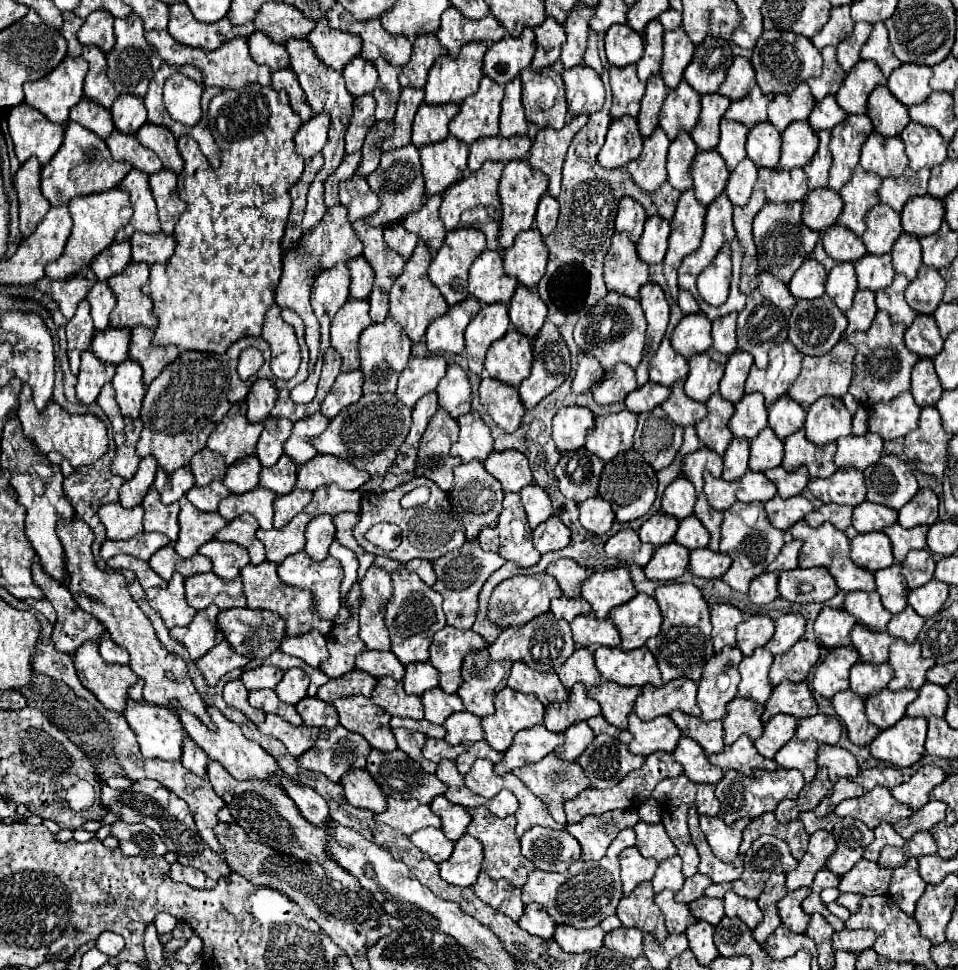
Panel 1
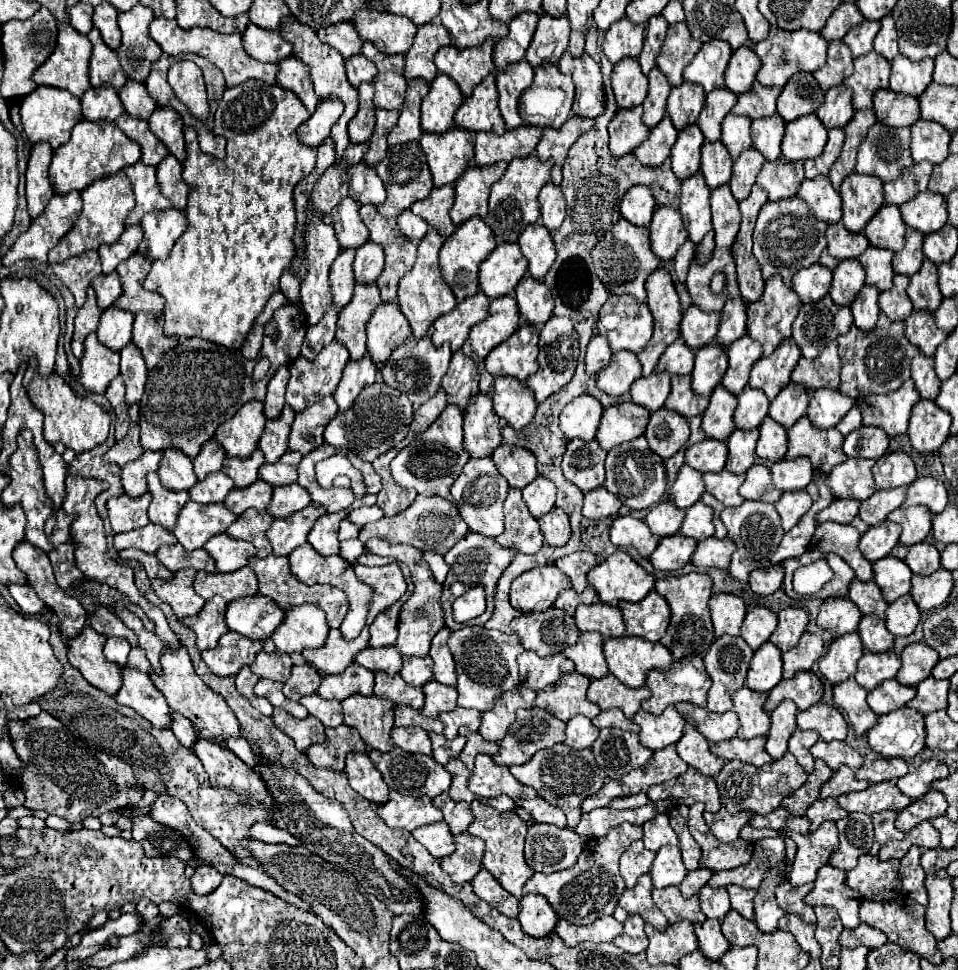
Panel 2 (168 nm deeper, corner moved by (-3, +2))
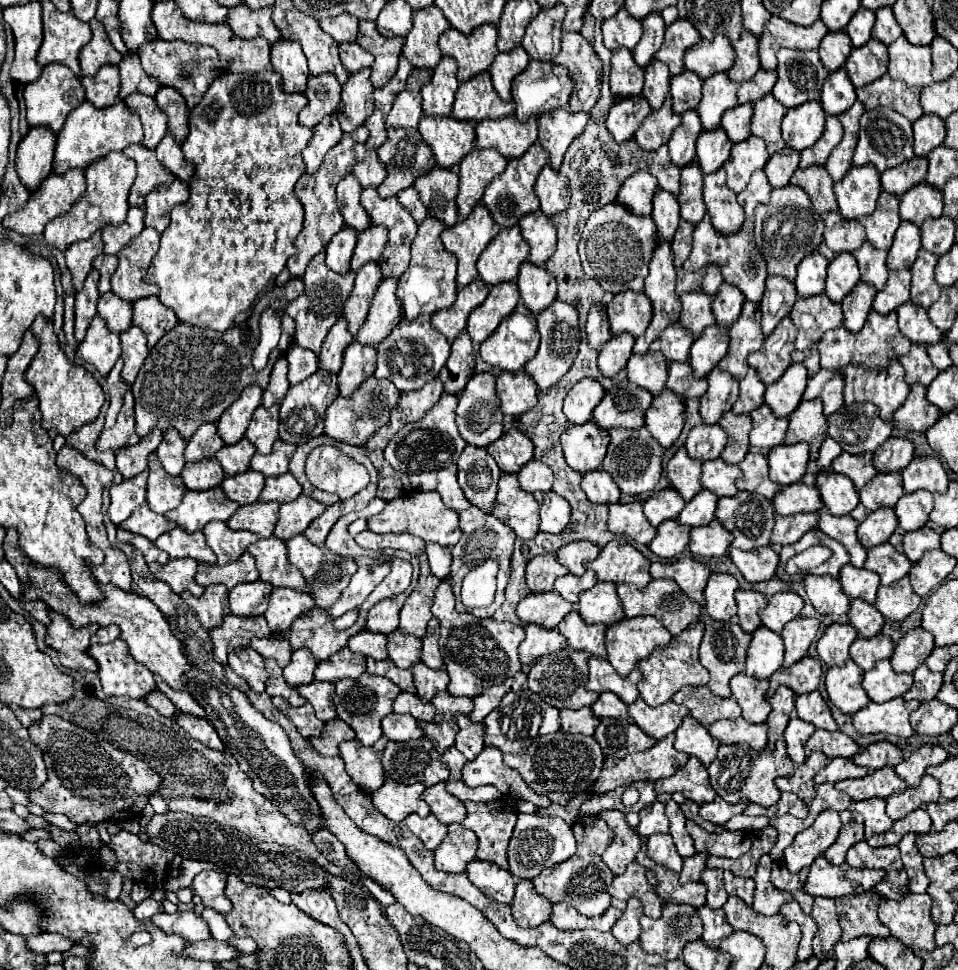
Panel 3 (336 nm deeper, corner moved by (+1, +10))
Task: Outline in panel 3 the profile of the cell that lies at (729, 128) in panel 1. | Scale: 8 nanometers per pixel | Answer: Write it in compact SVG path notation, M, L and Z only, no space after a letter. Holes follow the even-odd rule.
M738 104L732 110L726 110L722 116L722 128L726 130L728 138L736 144L750 136L750 122L752 122L754 104Z

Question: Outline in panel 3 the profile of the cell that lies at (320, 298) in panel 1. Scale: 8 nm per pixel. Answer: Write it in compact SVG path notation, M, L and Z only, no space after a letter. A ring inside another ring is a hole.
M344 226L336 236L332 236L330 244L326 246L328 268L332 268L338 274L344 274L350 270L350 258L356 246L356 236L358 232L348 226Z

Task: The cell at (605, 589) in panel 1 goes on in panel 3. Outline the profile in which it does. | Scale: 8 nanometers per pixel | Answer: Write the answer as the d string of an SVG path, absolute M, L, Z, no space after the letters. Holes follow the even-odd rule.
M626 540L608 542L600 550L596 560L586 564L586 568L592 568L600 582L636 584L638 588L644 588L652 580L652 576L648 572L650 560L644 558Z

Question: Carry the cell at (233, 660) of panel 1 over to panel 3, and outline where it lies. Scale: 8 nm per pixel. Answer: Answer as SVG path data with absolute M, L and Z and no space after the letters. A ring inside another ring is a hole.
M236 614L224 616L222 624L210 630L214 654L220 664L226 664L226 656L236 646L250 646L252 638L266 638L268 634L270 628L264 616L236 616Z

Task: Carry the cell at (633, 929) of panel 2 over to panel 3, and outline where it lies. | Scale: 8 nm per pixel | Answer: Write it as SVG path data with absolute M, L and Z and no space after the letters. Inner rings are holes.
M636 898L628 900L628 908L622 912L618 924L612 928L614 938L620 944L632 944L640 936L640 916L642 916L642 904Z

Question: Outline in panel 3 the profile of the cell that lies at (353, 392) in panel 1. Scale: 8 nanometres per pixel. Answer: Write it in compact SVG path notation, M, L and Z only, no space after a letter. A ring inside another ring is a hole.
M356 340L344 352L344 364L338 374L340 396L352 396L352 392L374 374L376 370L376 348L362 346Z

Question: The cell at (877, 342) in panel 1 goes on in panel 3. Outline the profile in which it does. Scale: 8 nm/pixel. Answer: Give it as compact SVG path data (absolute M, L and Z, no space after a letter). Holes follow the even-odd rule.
M876 310L870 312L864 328L860 334L852 334L846 328L836 328L836 330L828 330L822 340L818 342L818 350L820 350L820 364L824 368L830 370L844 370L850 362L852 364L864 364L868 368L886 368L890 360L902 356L908 352L908 348L912 346L912 342L898 330L898 322L896 322L896 312L890 314L878 314Z

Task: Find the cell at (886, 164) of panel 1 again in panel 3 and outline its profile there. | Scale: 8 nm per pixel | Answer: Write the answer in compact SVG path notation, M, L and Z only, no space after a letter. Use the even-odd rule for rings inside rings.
M874 108L874 110L864 112L860 118L860 140L858 140L852 162L854 162L854 166L874 164L880 172L884 172L888 168L894 168L894 166L914 158L912 142L914 142L912 122L908 122L894 108Z

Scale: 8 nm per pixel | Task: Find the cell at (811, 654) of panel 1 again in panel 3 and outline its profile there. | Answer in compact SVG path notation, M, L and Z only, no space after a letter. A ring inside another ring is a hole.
M802 616L790 620L784 626L782 638L784 638L784 648L786 648L786 654L784 654L786 668L796 664L802 656L808 654L808 648L818 634L818 626L820 626L818 618L802 618Z

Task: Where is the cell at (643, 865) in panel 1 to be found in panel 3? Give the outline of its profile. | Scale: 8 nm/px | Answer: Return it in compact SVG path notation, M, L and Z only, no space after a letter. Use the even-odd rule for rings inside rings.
M618 810L600 812L600 818L612 828L612 834L614 834L614 840L606 848L606 852L604 852L602 858L604 858L604 864L618 876L620 872L624 872L624 868L630 862L634 862L634 856L640 850L640 838L626 824L622 812L618 812Z

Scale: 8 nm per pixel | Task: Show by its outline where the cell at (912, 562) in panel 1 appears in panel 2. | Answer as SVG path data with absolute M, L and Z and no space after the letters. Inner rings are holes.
M918 542L916 546L910 548L904 562L910 566L914 574L930 576L940 568L940 552L928 542Z

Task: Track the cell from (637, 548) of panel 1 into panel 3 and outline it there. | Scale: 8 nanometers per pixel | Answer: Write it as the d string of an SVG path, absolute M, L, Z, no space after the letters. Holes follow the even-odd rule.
M628 502L628 504L612 504L610 506L610 520L608 528L616 534L624 534L640 544L650 544L650 540L656 534L656 528L648 524L642 504L640 502Z

